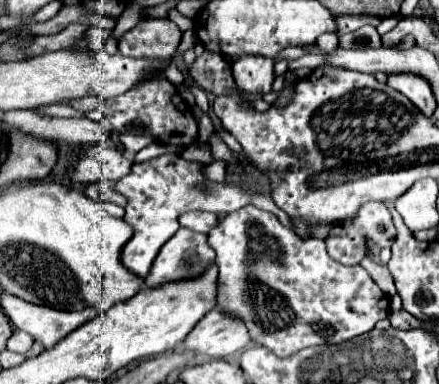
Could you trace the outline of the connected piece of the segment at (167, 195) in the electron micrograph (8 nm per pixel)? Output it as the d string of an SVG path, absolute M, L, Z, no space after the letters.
M161 154L143 164L133 164L131 174L127 178L121 178L115 184L113 190L123 194L127 200L125 222L129 222L135 230L131 242L127 242L127 246L123 248L123 262L131 272L143 274L143 278L149 274L149 268L151 268L155 256L159 254L161 246L179 230L179 222L177 222L179 214L189 212L189 210L207 210L207 212L215 212L215 214L227 214L245 204L253 204L257 208L277 214L277 218L285 226L291 226L289 216L281 208L275 206L275 202L271 200L269 194L251 190L231 176L223 182L209 180L203 174L203 168L205 168L205 164L185 160L179 154Z

